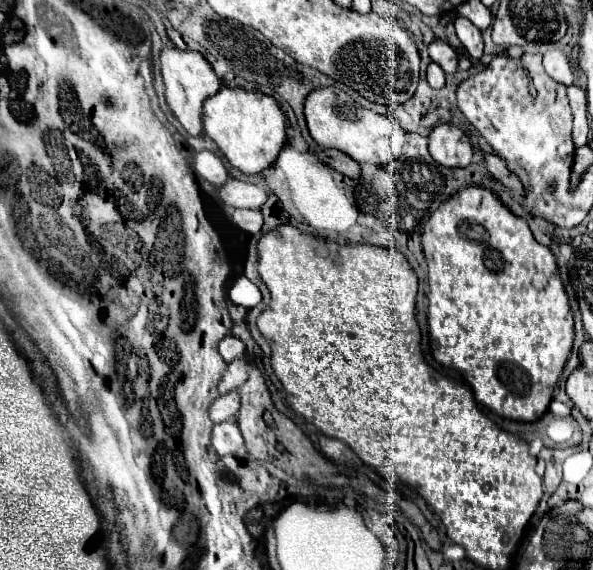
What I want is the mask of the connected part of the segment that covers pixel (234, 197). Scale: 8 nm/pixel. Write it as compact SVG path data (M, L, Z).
M229 178L217 190L217 194L219 194L219 198L227 206L233 206L233 208L251 208L251 210L257 210L267 200L267 192L259 184L241 182L241 180L235 180L235 178Z

